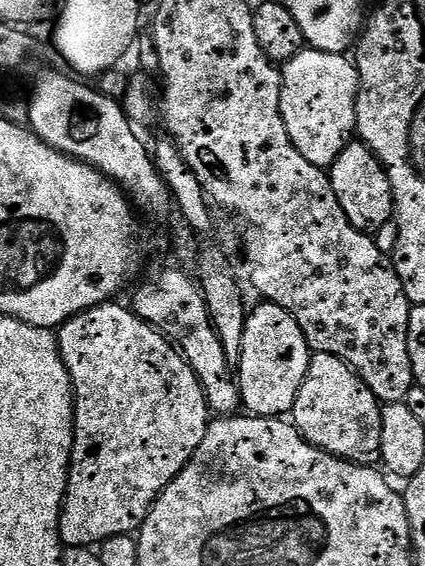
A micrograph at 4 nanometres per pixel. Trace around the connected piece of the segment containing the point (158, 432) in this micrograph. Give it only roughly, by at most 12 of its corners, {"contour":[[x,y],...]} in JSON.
{"contour":[[118,301],[57,328],[74,387],[58,532],[134,535],[212,422]]}

